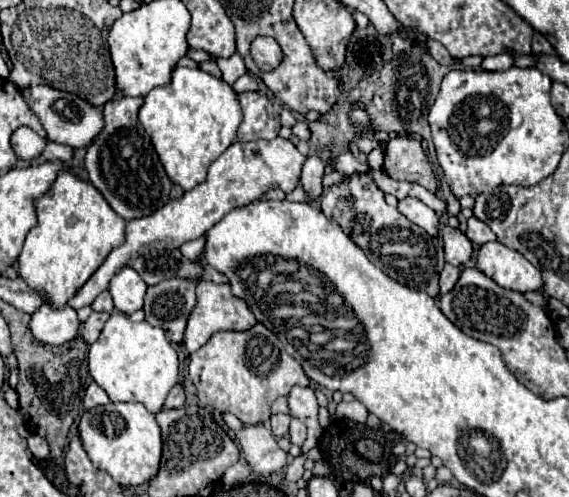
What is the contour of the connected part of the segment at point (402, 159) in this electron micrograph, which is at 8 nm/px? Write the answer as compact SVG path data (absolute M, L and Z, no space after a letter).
M404 136L388 140L384 152L384 172L394 180L418 182L430 192L436 192L436 178L432 166L418 140Z

